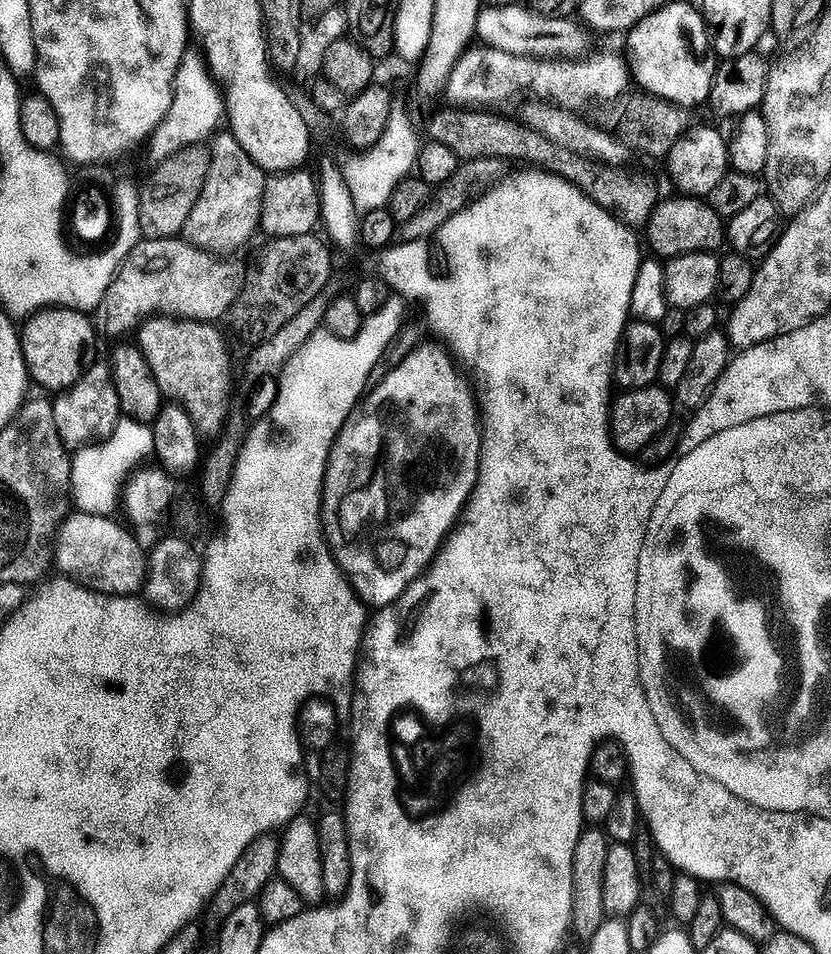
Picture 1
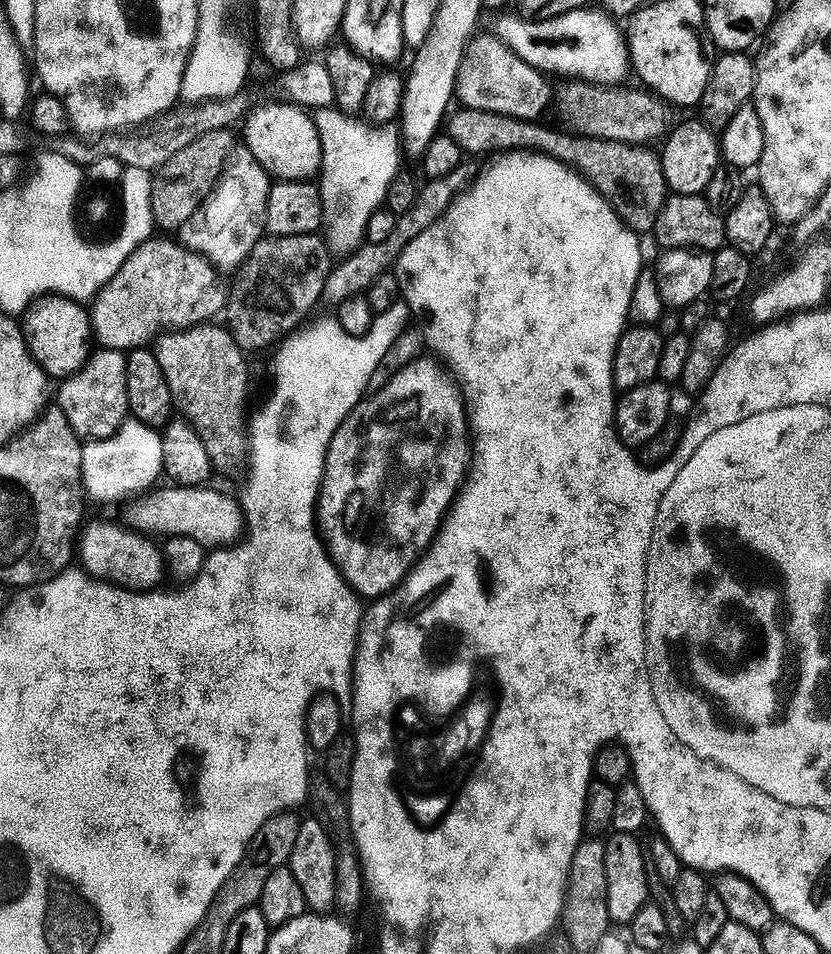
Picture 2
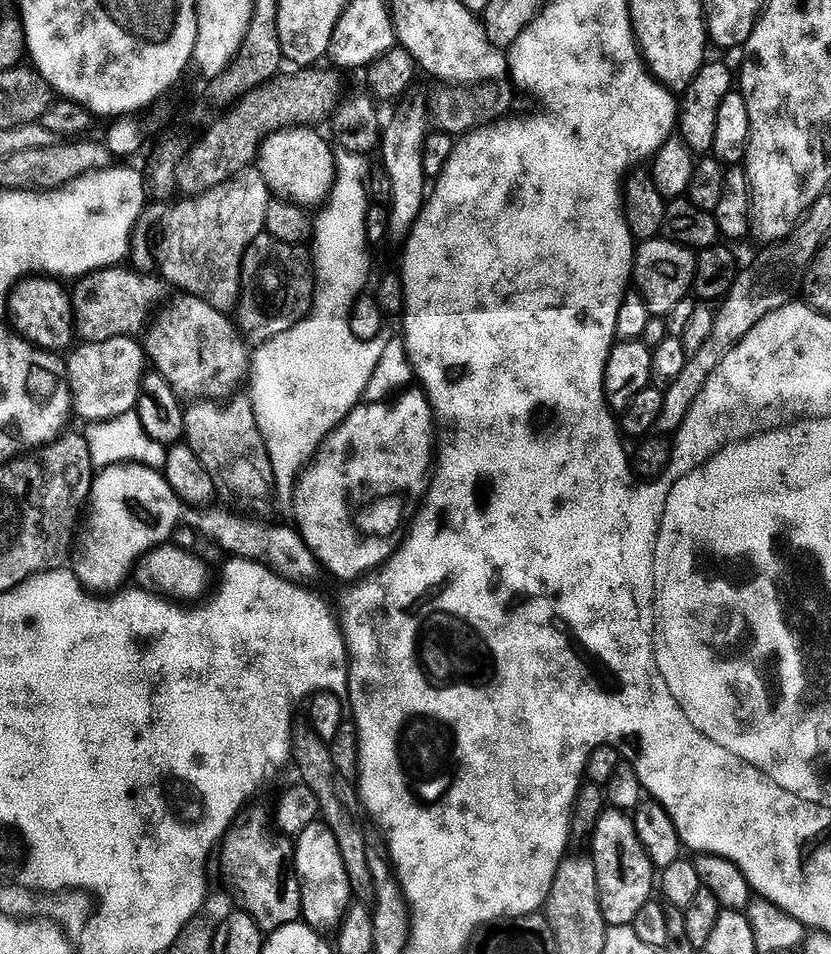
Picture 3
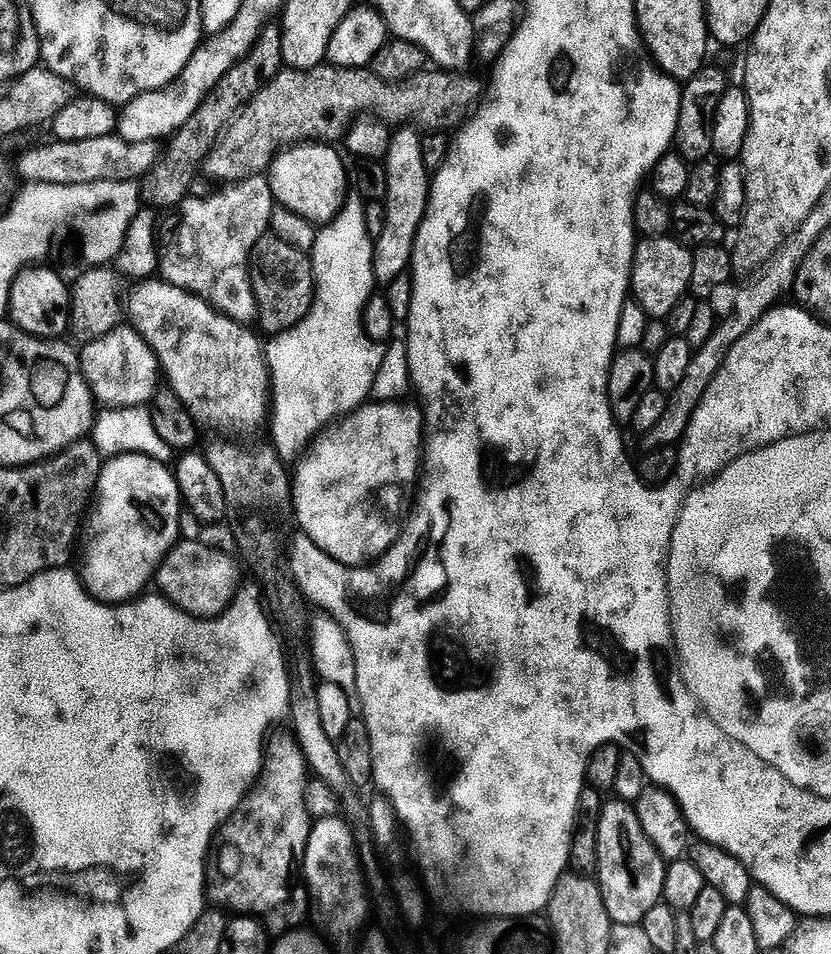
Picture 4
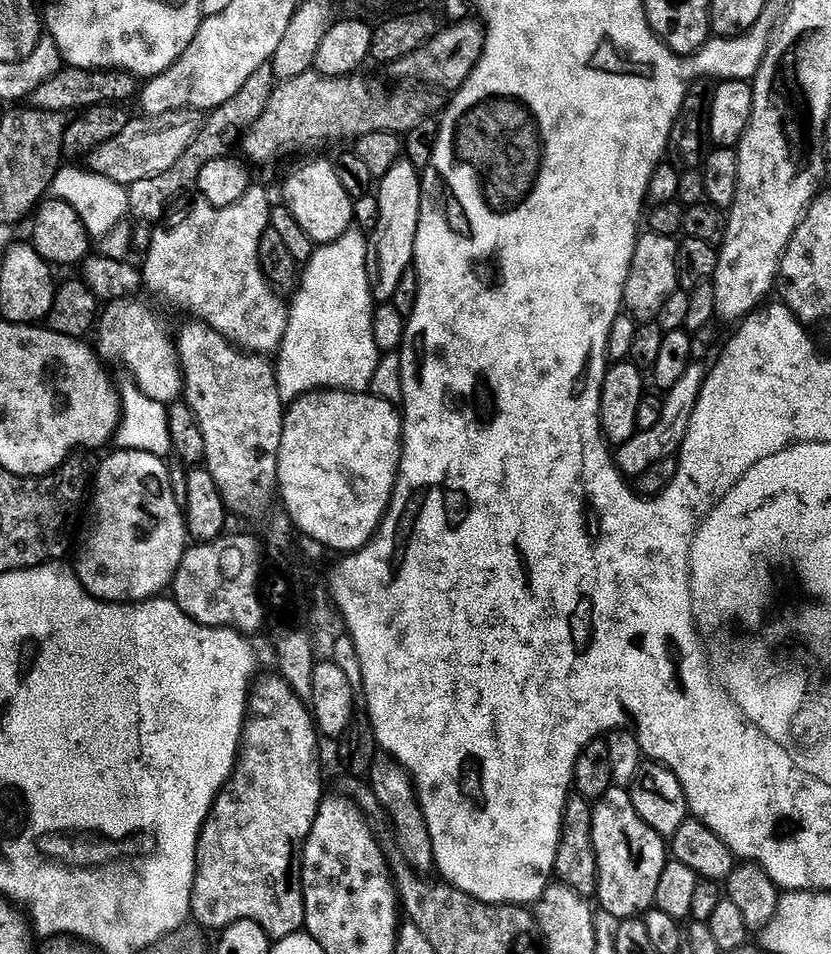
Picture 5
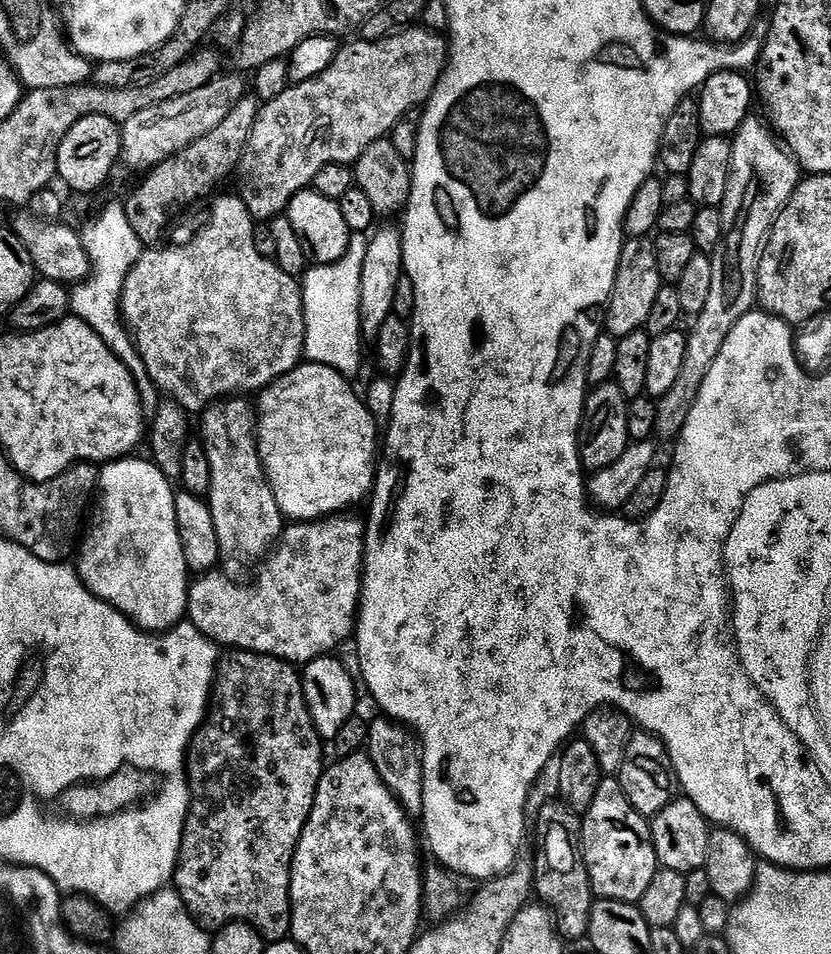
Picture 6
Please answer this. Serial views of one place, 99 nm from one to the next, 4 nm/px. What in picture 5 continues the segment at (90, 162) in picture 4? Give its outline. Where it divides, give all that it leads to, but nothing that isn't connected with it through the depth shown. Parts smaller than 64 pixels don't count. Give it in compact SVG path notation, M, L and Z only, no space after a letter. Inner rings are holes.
M191 109L137 117L129 119L128 124L114 138L108 139L88 158L94 172L124 187L170 170L196 140L201 126L199 113Z

